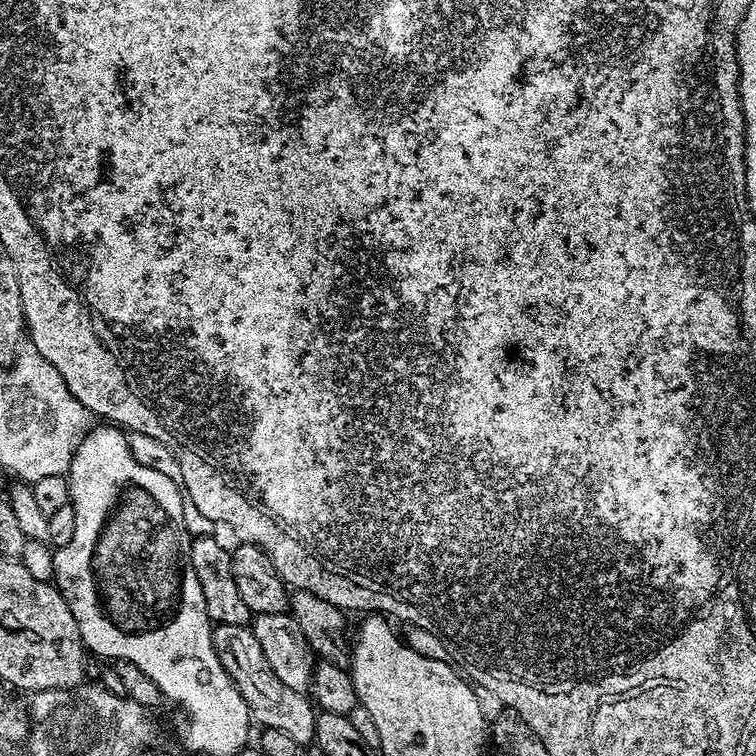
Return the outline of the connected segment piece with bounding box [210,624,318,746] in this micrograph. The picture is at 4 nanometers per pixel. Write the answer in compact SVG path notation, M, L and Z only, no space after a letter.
M216 624L211 629L210 642L216 651L216 659L224 668L224 674L232 679L236 690L240 692L241 700L246 702L251 719L255 723L257 720L264 728L282 730L282 734L294 738L294 742L311 745L316 734L318 715L313 701L305 693L287 688L282 678L273 674L251 627L242 624Z

